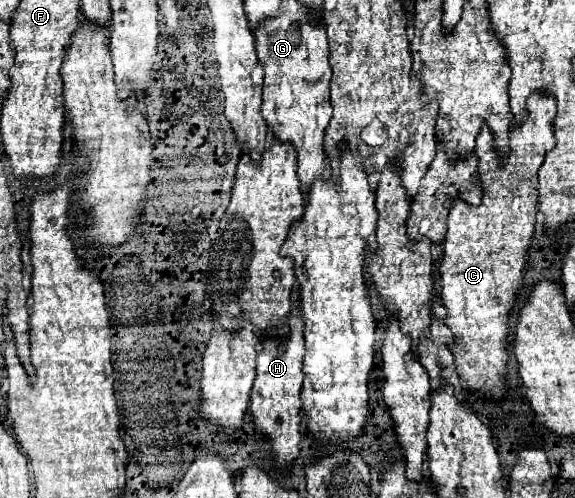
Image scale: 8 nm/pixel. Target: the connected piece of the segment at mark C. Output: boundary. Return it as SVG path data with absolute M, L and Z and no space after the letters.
M535 91L527 103L529 115L509 131L509 155L499 155L489 125L481 127L475 145L479 157L475 185L481 187L483 201L479 207L473 207L461 197L455 197L447 217L449 231L443 241L443 261L439 267L441 305L447 311L445 323L455 337L451 351L463 387L483 395L493 395L493 399L501 399L505 393L507 315L519 287L523 285L523 267L535 231L539 169L545 161L545 153L555 145L555 97Z

